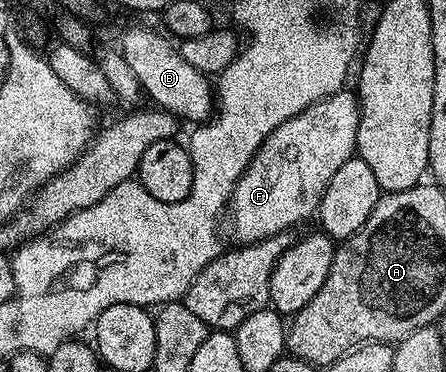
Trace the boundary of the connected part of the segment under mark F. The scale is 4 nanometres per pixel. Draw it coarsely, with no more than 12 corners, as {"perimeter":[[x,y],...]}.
{"perimeter":[[344,88],[263,140],[231,193],[236,243],[318,211],[356,153]]}

